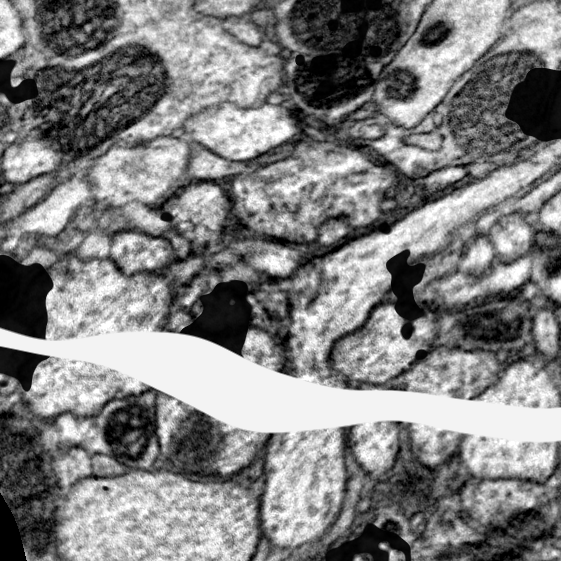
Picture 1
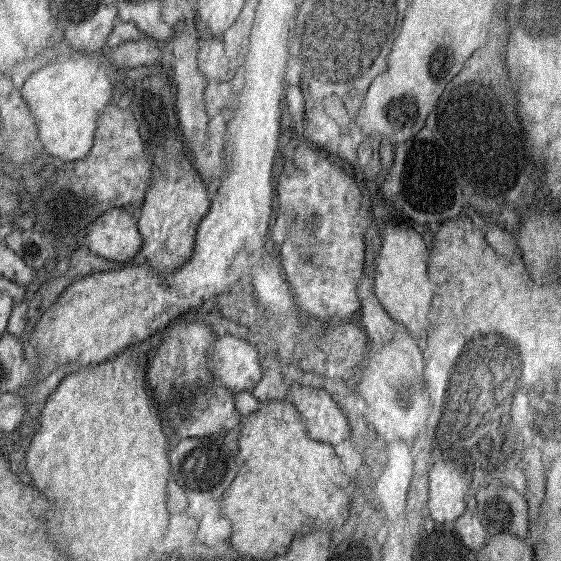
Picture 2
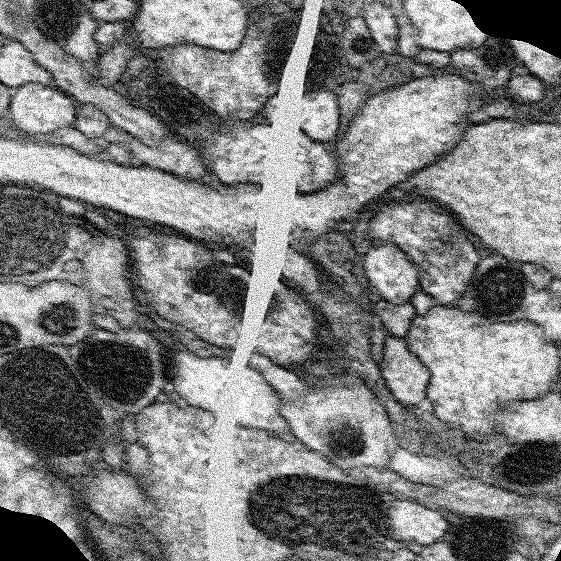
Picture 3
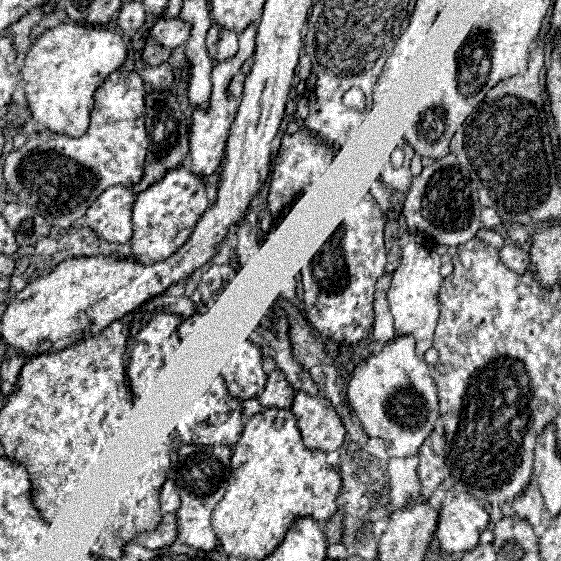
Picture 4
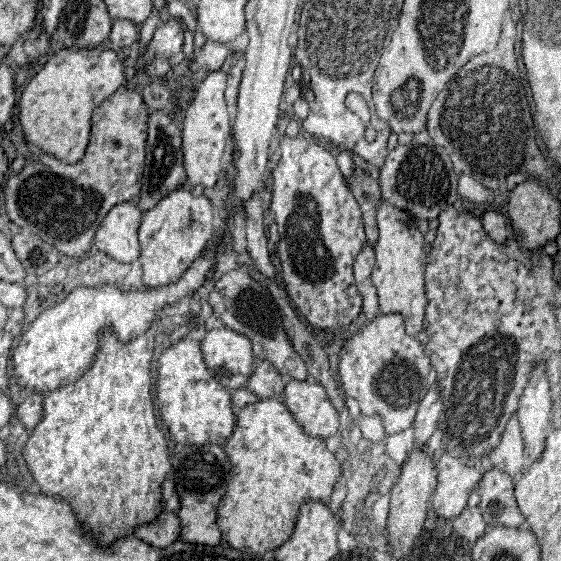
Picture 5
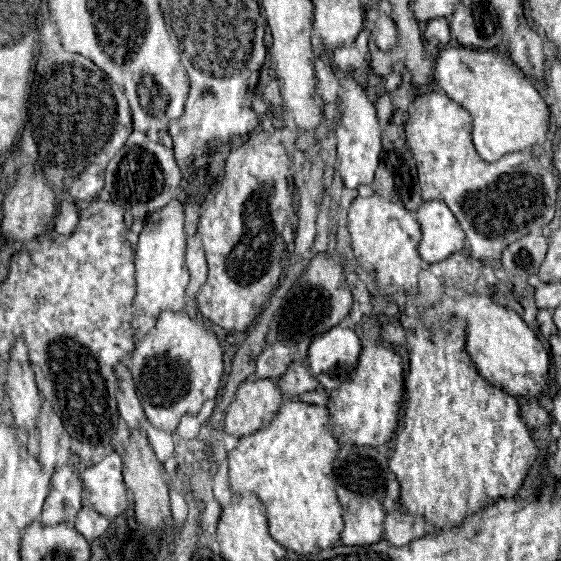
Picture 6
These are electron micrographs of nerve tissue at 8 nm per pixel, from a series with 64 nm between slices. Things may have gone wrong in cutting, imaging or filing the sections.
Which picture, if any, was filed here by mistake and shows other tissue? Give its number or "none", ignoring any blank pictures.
none

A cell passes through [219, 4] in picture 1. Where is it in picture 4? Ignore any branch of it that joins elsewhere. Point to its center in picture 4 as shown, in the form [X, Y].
[554, 252]

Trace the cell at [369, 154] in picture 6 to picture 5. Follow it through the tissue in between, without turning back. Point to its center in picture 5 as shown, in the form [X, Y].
[205, 127]

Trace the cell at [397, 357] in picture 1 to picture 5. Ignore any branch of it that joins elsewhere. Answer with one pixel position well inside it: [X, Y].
[172, 236]

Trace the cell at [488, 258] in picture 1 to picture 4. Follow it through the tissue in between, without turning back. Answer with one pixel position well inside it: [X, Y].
[236, 87]

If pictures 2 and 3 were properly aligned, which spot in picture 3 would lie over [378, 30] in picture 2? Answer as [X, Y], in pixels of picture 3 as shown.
[0, 265]

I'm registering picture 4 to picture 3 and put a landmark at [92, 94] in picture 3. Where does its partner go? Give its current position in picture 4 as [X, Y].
[197, 32]

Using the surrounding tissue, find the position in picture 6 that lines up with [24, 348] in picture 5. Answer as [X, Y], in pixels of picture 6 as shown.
[536, 348]

